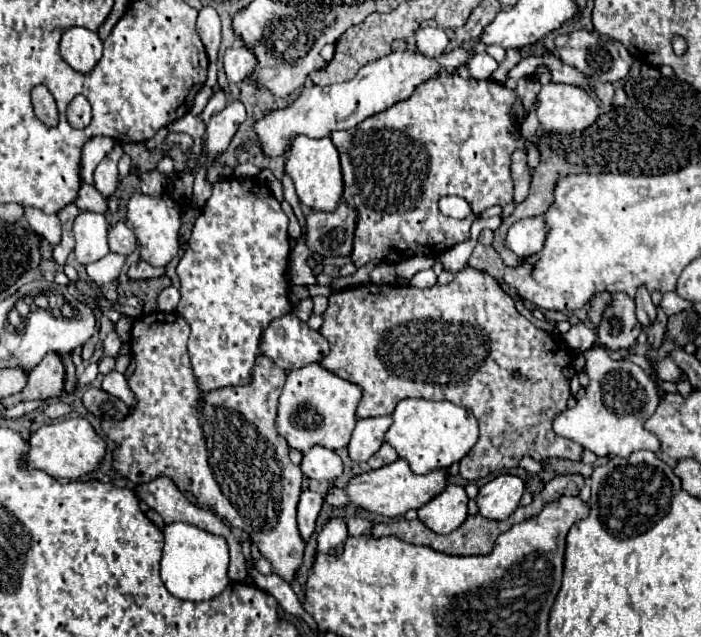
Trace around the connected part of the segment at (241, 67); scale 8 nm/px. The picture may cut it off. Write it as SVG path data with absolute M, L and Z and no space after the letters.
M237 42L225 52L225 62L223 64L225 64L227 78L231 82L241 82L241 80L249 78L251 72L255 70L257 58L243 42Z

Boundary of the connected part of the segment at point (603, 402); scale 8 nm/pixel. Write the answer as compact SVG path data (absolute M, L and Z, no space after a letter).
M601 346L585 350L583 354L587 358L585 370L589 374L587 392L583 398L577 398L573 408L565 408L553 418L553 430L585 450L591 450L599 458L609 454L627 458L637 450L659 452L659 438L643 428L645 418L649 418L659 404L659 392L653 388L653 380L637 364L611 360Z

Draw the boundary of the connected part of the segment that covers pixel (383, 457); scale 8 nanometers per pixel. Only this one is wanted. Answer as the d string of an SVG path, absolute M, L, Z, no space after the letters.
M383 444L383 446L367 460L367 464L369 464L371 468L381 468L381 466L387 466L387 464L395 462L397 458L399 458L397 452L395 452L389 444Z

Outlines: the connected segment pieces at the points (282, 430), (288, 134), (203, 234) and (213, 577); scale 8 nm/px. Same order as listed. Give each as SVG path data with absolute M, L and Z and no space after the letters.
M319 364L303 366L287 374L285 388L277 404L279 434L287 440L289 448L305 454L311 446L319 444L331 450L345 448L355 428L355 408L361 400L361 388L321 368Z
M469 48L447 50L445 54L441 54L437 58L425 58L423 54L409 52L409 50L391 52L389 56L385 56L377 62L363 66L357 72L357 76L349 82L305 88L301 92L301 96L295 100L295 104L291 104L285 110L269 112L263 120L259 120L255 124L255 132L261 140L263 152L273 158L273 156L283 154L283 150L289 146L291 138L297 134L307 134L309 138L323 138L335 130L355 128L365 118L379 114L379 112L387 110L389 106L409 98L413 94L415 86L425 82L425 78L437 76L439 70L447 70L447 72L455 74L455 68L459 64L467 64L467 62L469 62Z
M233 178L213 184L213 194L193 226L189 250L177 266L177 274L181 278L181 302L177 306L177 314L181 314L191 326L189 356L203 392L249 382L253 362L259 354L261 330L265 330L273 318L281 318L291 312L287 298L289 282L285 276L287 260L287 214L281 210L281 204L275 200L271 190L267 190L261 182L255 182L255 178Z
M185 522L167 524L163 528L163 534L165 534L165 546L160 561L160 576L165 588L173 596L181 600L201 602L219 596L225 590L225 586L229 586L229 578L227 578L229 550L225 538L209 534Z

